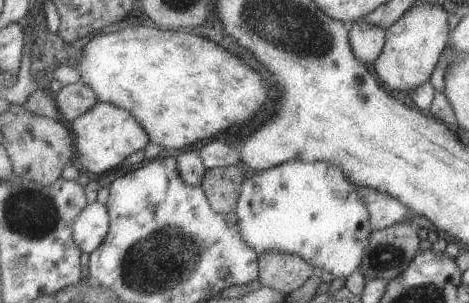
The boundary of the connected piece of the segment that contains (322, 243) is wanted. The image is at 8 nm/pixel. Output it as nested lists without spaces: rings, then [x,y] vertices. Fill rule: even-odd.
[[[297,159],[266,171],[258,171],[247,180],[237,212],[241,217],[246,239],[260,255],[269,251],[301,255],[312,265],[327,270],[336,278],[347,278],[361,267],[366,248],[369,246],[370,235],[374,231],[370,227],[370,213],[358,195],[358,188],[346,179],[336,165]]]

